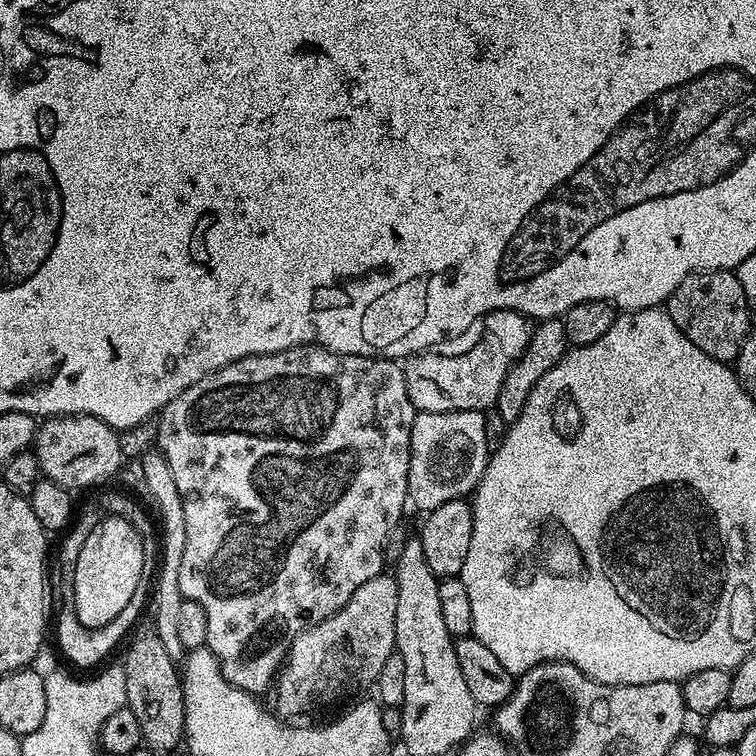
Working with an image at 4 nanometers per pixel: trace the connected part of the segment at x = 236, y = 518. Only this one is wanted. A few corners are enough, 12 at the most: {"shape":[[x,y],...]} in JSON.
{"shape":[[247,356],[158,413],[222,674],[385,571],[404,368]]}

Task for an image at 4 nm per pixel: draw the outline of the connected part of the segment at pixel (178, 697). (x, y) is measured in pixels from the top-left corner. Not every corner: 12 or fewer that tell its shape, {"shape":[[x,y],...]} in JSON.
{"shape":[[154,630],[127,641],[126,708],[141,741],[184,738],[184,686]]}

